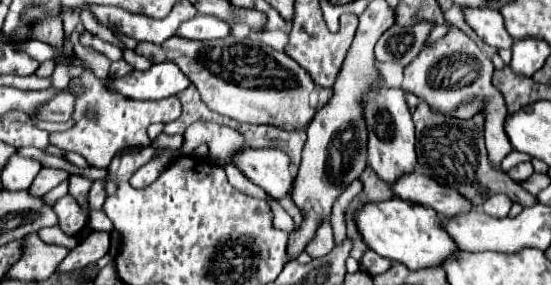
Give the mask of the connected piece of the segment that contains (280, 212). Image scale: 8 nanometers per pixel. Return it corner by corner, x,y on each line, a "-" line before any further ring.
268,200
268,204
272,206
272,212
274,212
274,226
288,232
288,234
294,232
296,226
294,226
294,220
288,216
288,212
284,208
280,208
280,204
274,204
274,200
272,202

